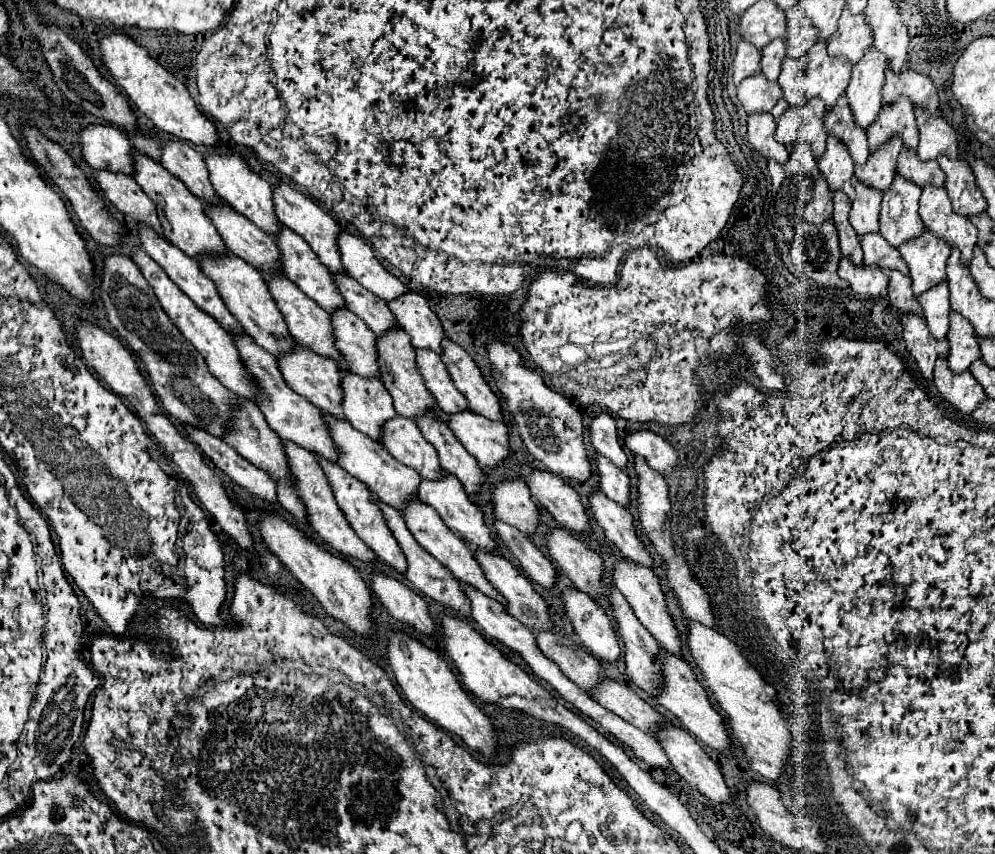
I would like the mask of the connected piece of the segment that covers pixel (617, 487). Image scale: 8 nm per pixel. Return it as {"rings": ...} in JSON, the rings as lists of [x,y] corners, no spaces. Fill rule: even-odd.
{"rings":[[[595,454],[595,466],[599,470],[601,478],[601,490],[621,506],[627,506],[629,502],[629,476],[617,468],[611,460],[607,460],[603,454]]]}

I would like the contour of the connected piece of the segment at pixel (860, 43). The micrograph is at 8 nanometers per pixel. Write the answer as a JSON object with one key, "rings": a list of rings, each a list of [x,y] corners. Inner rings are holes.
{"rings":[[[843,8],[839,28],[827,42],[829,56],[845,58],[849,60],[851,66],[855,66],[869,48],[871,48],[871,30],[867,30],[865,16],[851,14],[847,8]]]}

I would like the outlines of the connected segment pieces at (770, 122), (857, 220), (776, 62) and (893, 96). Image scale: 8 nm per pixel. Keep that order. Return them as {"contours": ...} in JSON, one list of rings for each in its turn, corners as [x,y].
{"contours":[[[[751,114],[747,124],[747,140],[763,158],[773,158],[779,164],[789,160],[789,152],[775,140],[775,118],[771,114]]],[[[853,182],[857,198],[853,202],[849,222],[855,228],[857,236],[873,234],[879,230],[879,212],[881,212],[881,194],[877,190],[867,190],[861,182]]],[[[783,38],[769,42],[763,50],[761,50],[761,74],[771,80],[777,82],[779,74],[781,74],[781,62],[785,60],[785,42]]],[[[909,68],[903,70],[903,74],[899,74],[899,76],[895,76],[895,74],[891,74],[891,70],[887,70],[885,86],[883,86],[883,104],[891,106],[901,96],[907,96],[915,108],[923,106],[931,114],[939,112],[937,90],[927,76],[917,74],[915,70],[909,70]]]]}

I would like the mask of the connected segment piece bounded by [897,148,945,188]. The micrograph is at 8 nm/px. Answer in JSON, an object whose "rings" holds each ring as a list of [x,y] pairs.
{"rings":[[[907,148],[901,150],[899,162],[897,162],[897,174],[909,182],[915,182],[919,188],[931,186],[943,186],[945,174],[941,172],[937,162],[919,162],[917,154],[907,154]]]}

